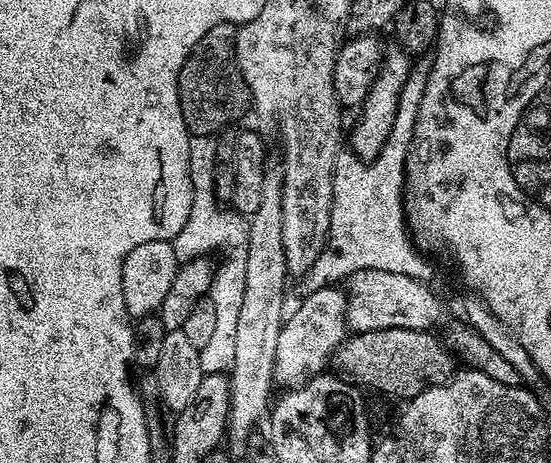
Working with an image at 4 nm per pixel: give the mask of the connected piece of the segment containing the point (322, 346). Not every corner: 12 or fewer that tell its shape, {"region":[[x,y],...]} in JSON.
{"region":[[324,287],[285,318],[274,381],[300,387],[347,338],[347,294]]}

